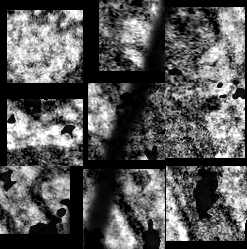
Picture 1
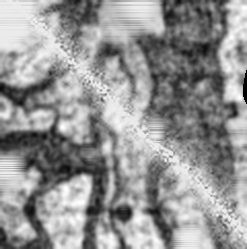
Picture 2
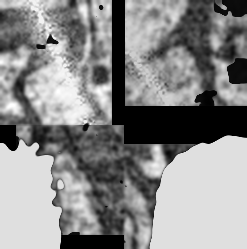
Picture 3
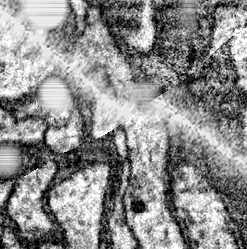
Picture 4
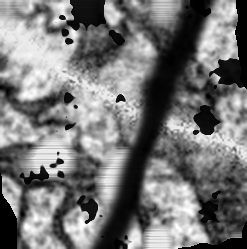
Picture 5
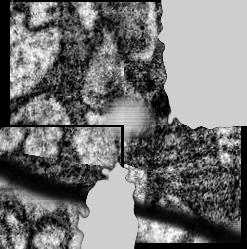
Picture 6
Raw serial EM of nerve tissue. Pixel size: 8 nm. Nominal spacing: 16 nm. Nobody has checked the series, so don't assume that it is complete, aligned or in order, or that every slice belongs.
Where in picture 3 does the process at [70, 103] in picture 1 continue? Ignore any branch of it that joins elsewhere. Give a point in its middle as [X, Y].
[187, 92]

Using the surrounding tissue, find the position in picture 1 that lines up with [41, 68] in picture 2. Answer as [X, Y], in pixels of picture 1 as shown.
[56, 78]

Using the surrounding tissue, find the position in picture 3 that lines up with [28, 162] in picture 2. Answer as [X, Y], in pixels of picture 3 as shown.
[17, 41]

